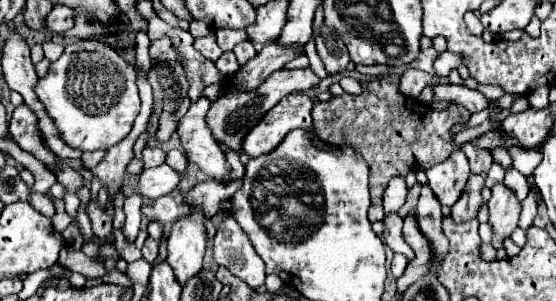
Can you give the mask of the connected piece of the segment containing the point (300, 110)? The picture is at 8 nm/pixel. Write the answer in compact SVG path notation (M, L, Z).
M290 94L290 96L282 98L282 100L248 132L248 136L246 136L244 144L242 144L242 150L244 150L250 158L264 156L266 152L272 152L272 150L286 138L288 132L300 128L300 130L304 130L304 132L310 136L310 140L312 140L312 144L314 144L316 148L326 150L326 152L340 154L340 148L338 148L338 146L334 146L334 144L324 142L324 140L318 138L318 132L316 132L316 128L314 128L314 120L312 120L312 108L314 108L314 102L312 102L312 98L306 96L306 94Z

